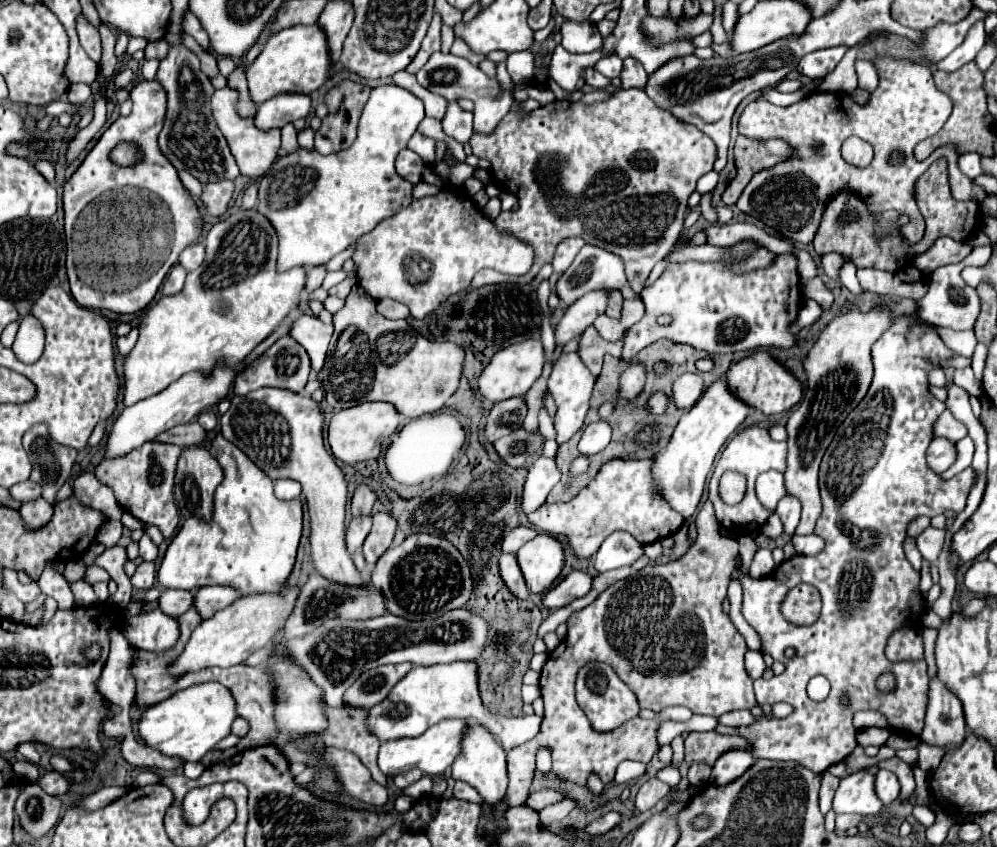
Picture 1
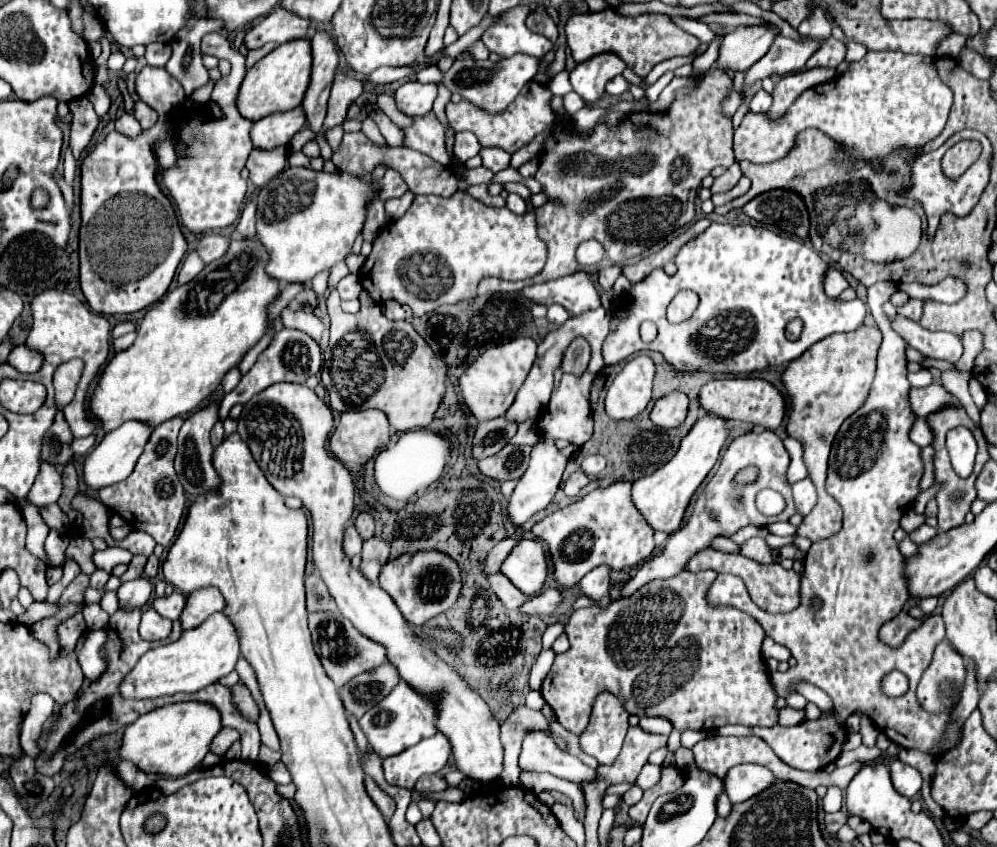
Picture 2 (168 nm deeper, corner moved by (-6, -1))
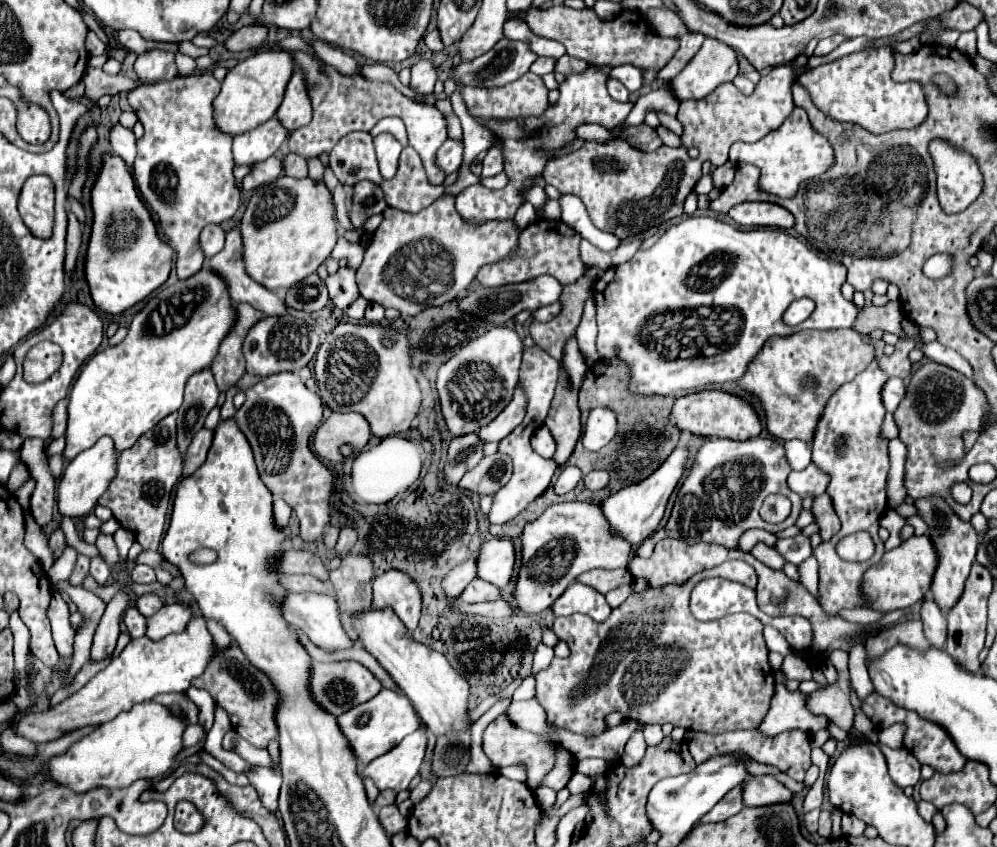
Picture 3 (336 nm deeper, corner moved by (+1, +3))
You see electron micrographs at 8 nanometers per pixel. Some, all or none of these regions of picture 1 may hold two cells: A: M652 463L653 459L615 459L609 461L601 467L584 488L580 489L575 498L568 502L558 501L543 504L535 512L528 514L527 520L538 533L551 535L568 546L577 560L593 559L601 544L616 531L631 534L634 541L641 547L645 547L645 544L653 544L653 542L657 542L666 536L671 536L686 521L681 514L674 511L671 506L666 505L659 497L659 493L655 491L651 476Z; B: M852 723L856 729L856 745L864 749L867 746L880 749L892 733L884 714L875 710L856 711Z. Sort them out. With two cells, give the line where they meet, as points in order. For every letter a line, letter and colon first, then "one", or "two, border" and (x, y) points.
A: one
B: two, border (889, 730), (885, 727), (873, 725), (862, 727), (856, 731)

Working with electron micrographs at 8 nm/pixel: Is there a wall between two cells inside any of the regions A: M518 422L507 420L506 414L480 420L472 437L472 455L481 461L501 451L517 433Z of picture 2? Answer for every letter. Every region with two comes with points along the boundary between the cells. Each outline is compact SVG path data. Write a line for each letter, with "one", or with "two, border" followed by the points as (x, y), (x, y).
A: one

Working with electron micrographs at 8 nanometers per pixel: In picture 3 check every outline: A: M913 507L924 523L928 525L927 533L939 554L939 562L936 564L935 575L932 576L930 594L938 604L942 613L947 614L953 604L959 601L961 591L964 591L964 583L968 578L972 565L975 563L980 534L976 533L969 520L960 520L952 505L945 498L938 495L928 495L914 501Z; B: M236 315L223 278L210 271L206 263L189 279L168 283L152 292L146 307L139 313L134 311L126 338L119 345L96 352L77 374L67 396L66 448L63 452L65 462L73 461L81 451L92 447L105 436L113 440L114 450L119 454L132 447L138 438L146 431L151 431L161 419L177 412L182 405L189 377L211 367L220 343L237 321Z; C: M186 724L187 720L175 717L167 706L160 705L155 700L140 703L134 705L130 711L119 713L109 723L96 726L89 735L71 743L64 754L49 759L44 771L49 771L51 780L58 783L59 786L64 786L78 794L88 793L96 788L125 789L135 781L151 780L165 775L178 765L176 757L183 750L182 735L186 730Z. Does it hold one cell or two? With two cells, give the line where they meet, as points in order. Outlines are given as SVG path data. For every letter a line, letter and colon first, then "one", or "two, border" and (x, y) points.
A: one
B: one
C: one

